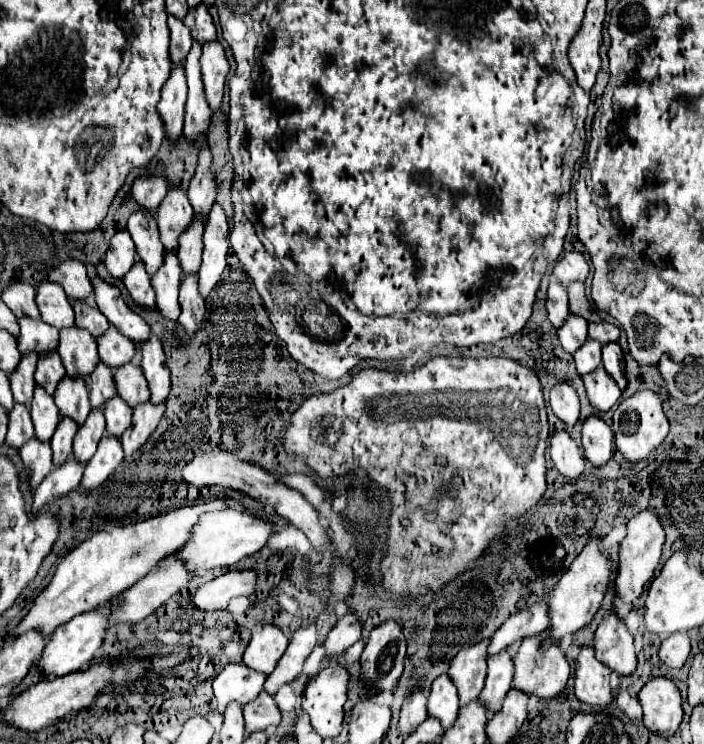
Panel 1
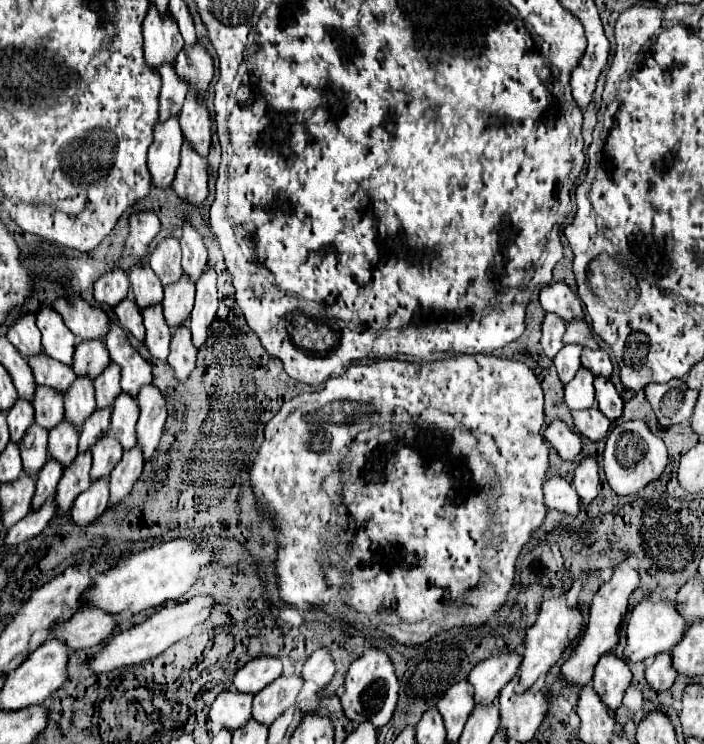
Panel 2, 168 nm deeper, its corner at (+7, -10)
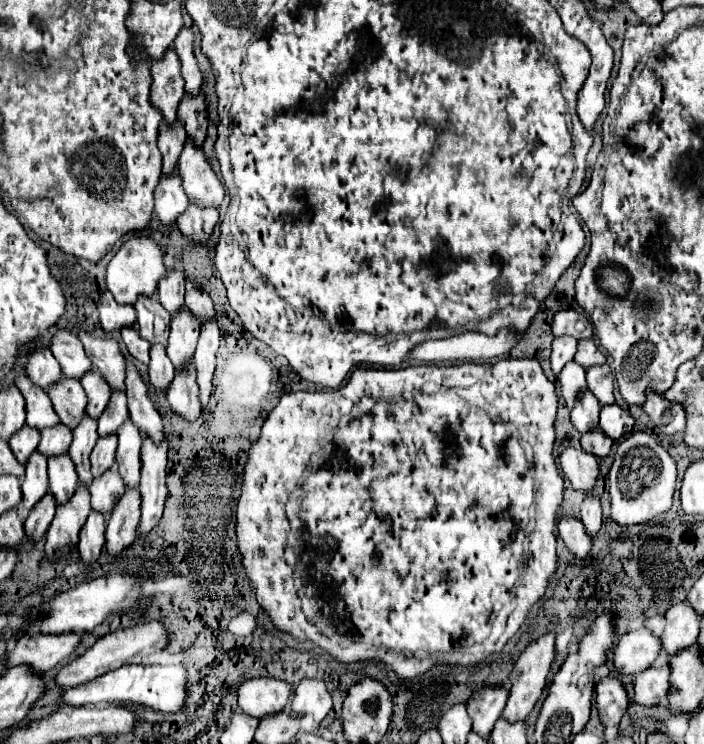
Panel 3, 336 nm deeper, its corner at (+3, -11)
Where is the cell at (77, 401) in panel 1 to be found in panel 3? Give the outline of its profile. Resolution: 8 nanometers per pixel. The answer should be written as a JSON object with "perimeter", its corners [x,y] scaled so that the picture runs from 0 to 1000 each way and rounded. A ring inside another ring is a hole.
{"perimeter":[[[97,610],[71,613],[68,616],[68,640],[71,640],[71,661],[80,667],[80,675],[94,675],[111,651],[108,626]]]}

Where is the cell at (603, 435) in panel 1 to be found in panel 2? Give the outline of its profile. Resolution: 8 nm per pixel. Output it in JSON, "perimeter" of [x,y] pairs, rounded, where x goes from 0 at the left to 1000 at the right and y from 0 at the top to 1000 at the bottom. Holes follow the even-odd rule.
{"perimeter":[[[832,614],[830,620],[824,620],[813,652],[824,668],[827,679],[835,679],[838,673],[847,671],[849,665],[849,622],[844,614]]]}

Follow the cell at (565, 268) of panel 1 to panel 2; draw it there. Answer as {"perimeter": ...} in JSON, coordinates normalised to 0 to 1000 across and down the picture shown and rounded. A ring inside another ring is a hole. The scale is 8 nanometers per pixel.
{"perimeter":[[[781,380],[767,391],[767,410],[776,421],[787,421],[804,434],[830,429],[827,407],[804,380]]]}

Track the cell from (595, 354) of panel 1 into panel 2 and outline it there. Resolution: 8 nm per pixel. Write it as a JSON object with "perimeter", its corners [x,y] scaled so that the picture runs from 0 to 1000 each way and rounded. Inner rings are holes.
{"perimeter":[[[824,496],[818,501],[818,507],[801,520],[804,531],[801,531],[801,542],[810,547],[810,552],[827,552],[827,550],[838,550],[847,539],[844,539],[844,504],[838,499]]]}

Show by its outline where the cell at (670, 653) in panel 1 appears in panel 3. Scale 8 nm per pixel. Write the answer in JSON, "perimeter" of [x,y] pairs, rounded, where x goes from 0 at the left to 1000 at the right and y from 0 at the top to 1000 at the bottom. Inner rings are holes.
{"perimeter":[[[926,895],[909,906],[901,909],[901,944],[926,949],[926,946],[943,946],[949,935],[949,914],[952,898],[949,895]]]}

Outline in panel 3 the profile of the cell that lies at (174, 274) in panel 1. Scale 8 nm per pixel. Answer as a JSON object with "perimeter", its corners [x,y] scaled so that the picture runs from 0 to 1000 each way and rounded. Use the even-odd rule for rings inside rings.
{"perimeter":[[[219,462],[213,468],[213,513],[227,522],[227,524],[236,524],[244,505],[247,505],[247,492],[244,487],[239,484],[236,478],[236,468],[230,462]]]}

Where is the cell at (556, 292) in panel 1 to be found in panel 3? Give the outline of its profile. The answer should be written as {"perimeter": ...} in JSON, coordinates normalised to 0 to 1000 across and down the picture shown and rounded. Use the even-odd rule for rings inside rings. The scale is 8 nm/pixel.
{"perimeter":[[[793,452],[784,457],[784,478],[781,478],[781,487],[784,487],[784,497],[790,503],[795,503],[795,497],[801,495],[804,487],[810,487],[818,476],[818,454],[813,452]]]}

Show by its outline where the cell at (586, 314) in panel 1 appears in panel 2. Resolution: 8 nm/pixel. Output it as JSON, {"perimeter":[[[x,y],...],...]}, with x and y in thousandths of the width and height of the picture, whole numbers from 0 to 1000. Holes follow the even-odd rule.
{"perimeter":[[[832,431],[824,434],[810,434],[804,448],[801,448],[801,461],[818,461],[827,466],[838,466],[838,469],[849,469],[849,458],[838,442],[838,437]]]}

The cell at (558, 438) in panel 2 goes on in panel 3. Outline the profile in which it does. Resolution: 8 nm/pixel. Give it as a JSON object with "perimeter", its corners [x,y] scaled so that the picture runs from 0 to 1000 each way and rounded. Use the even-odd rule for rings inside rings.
{"perimeter":[[[804,599],[795,608],[795,629],[818,659],[838,661],[849,642],[849,618],[835,613],[827,602]]]}

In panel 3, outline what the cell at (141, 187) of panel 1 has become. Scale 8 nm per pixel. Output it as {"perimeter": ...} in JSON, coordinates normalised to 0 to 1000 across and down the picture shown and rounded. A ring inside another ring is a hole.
{"perimeter":[[[210,315],[190,317],[182,325],[170,331],[165,344],[156,349],[153,363],[151,363],[151,376],[153,376],[153,390],[159,398],[173,406],[173,409],[190,409],[199,395],[216,398],[222,392],[224,376],[236,368],[236,360],[230,355],[230,336],[222,328],[222,323]]]}

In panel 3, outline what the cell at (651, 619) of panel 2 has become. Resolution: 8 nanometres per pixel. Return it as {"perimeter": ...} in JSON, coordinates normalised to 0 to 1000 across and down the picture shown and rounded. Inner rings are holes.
{"perimeter":[[[920,844],[898,847],[889,855],[881,855],[878,868],[872,871],[872,892],[881,906],[906,906],[938,882],[938,855],[926,852]]]}

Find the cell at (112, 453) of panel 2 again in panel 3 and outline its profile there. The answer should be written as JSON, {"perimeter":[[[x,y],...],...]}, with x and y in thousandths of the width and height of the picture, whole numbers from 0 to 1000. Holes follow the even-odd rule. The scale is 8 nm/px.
{"perimeter":[[[165,624],[153,634],[148,634],[148,640],[131,645],[128,664],[134,685],[148,691],[159,688],[162,675],[176,664],[176,648],[170,645],[170,634],[165,634]]]}

